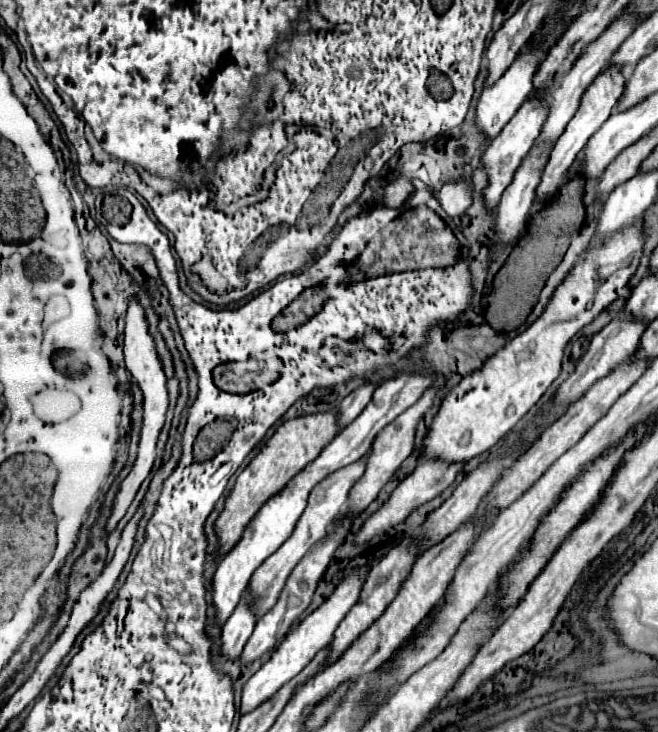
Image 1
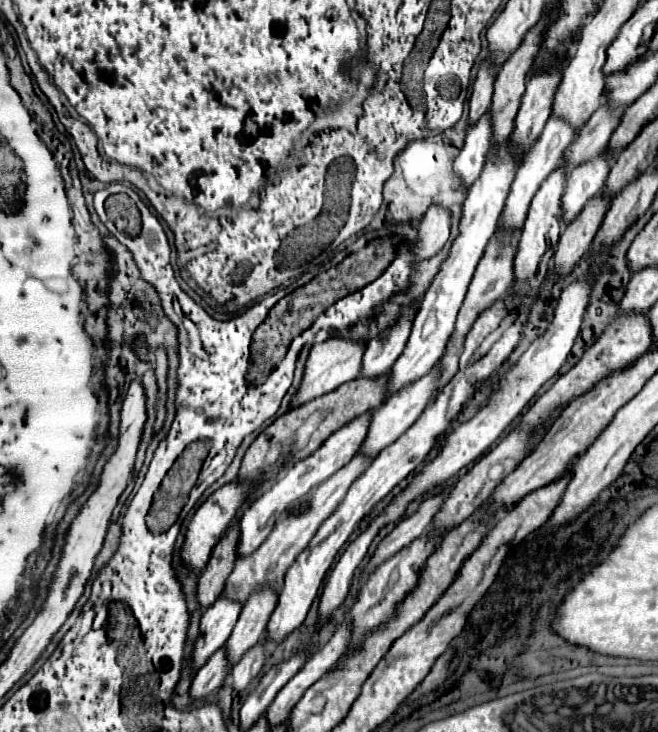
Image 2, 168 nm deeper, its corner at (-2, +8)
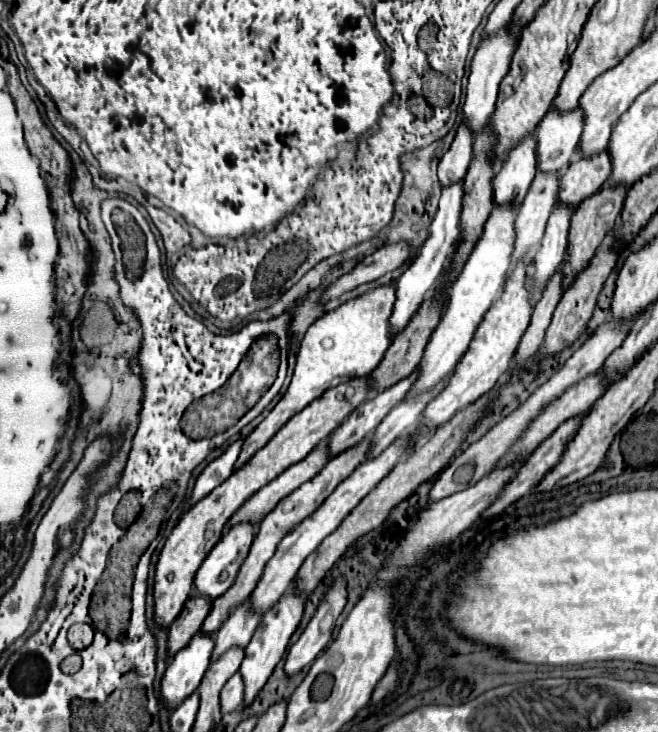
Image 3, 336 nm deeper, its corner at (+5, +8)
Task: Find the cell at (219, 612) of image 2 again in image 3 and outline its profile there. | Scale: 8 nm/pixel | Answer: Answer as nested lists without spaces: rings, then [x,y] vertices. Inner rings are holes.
[[[198,632],[190,640],[190,644],[182,648],[180,654],[176,654],[174,660],[168,664],[160,686],[160,696],[168,712],[174,712],[184,696],[190,696],[198,690],[200,680],[208,668],[212,648],[214,640]]]

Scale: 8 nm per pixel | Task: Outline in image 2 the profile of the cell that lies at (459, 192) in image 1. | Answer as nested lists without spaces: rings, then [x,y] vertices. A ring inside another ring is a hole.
[[[431,204],[431,208],[427,210],[425,218],[419,224],[419,246],[415,248],[417,256],[421,260],[427,260],[431,256],[435,256],[443,244],[449,238],[449,208],[443,208],[441,204]]]

